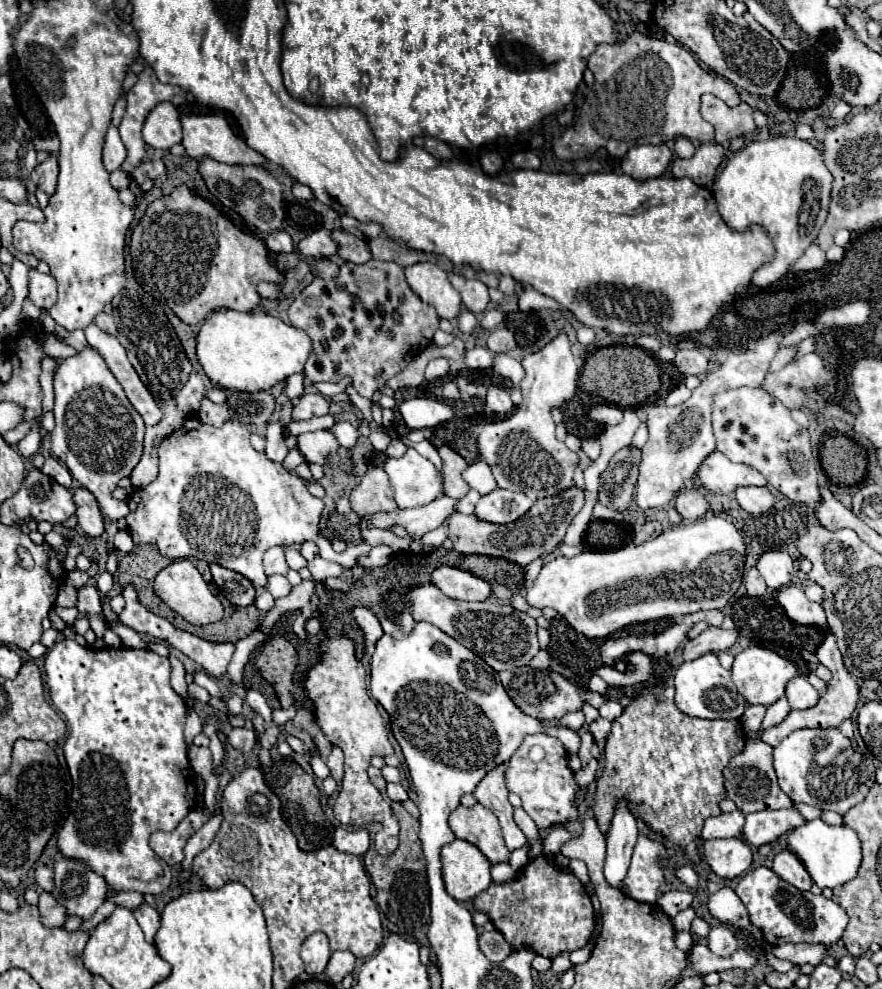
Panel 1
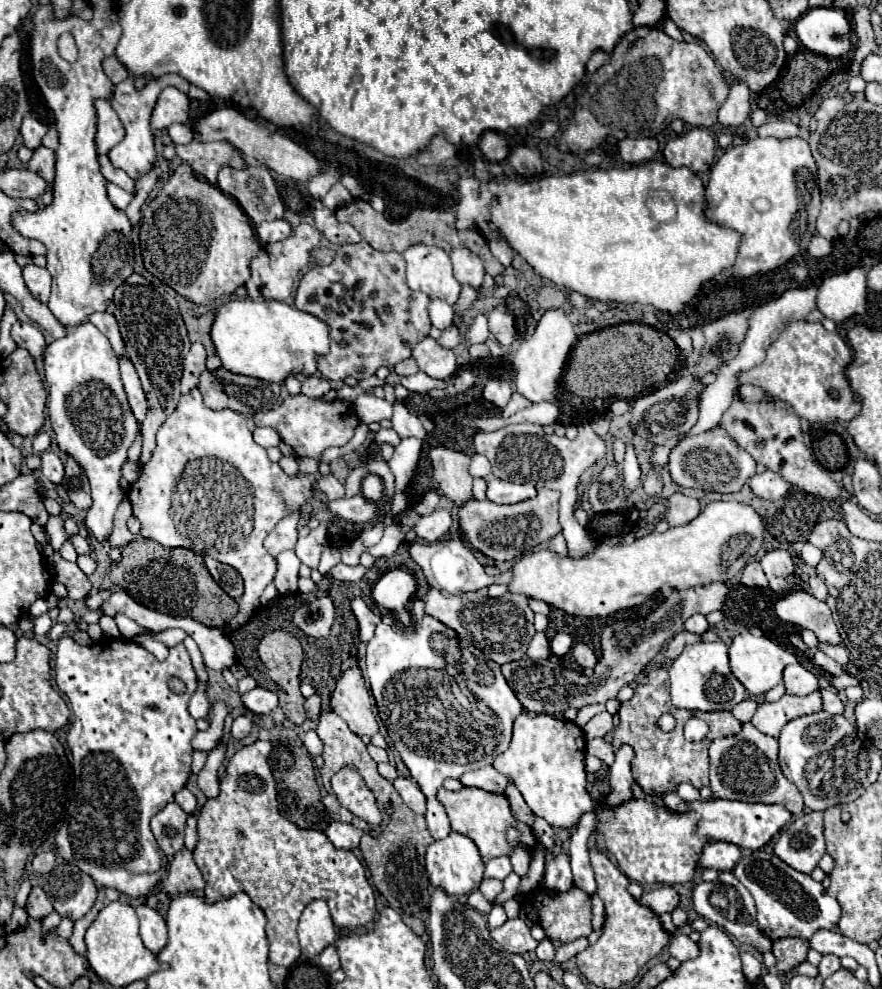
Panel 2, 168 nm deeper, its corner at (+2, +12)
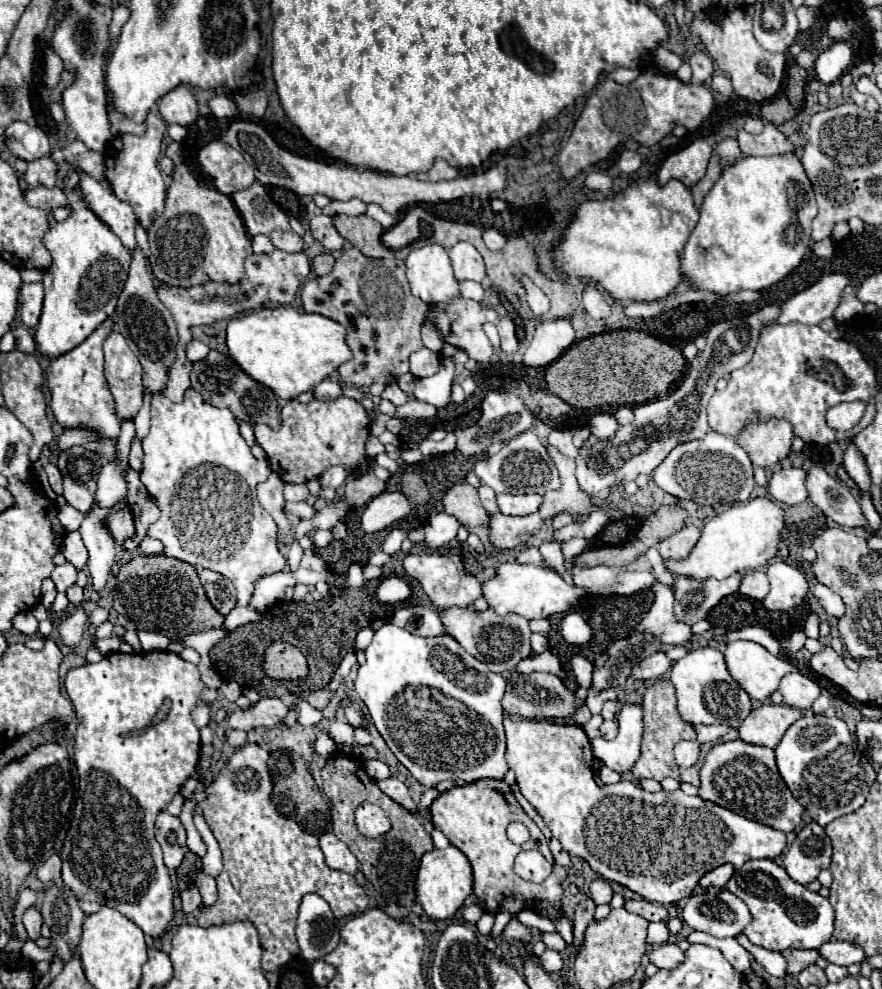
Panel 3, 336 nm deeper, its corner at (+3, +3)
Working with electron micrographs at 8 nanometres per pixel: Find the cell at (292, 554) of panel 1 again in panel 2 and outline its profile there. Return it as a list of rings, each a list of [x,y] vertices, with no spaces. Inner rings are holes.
[[[321,522],[317,529],[313,529],[307,537],[299,537],[295,543],[295,553],[297,557],[307,565],[307,567],[317,567],[319,565],[319,557],[323,547],[327,545],[328,525]]]

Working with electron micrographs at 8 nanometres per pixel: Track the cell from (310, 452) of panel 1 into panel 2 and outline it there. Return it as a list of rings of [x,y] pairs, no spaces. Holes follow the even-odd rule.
[[[289,395],[277,409],[257,413],[255,423],[257,423],[257,427],[277,429],[281,439],[285,443],[289,443],[299,457],[313,457],[319,461],[325,449],[345,445],[353,437],[353,431],[359,421],[349,403],[343,403],[343,401],[325,403],[325,401],[309,399],[303,395],[295,395],[295,397]]]

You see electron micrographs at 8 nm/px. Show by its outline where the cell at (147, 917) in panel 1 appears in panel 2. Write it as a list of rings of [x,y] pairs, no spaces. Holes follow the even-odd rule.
[[[141,905],[135,909],[141,921],[141,939],[147,949],[159,953],[159,949],[167,943],[167,925],[163,915],[157,909]]]

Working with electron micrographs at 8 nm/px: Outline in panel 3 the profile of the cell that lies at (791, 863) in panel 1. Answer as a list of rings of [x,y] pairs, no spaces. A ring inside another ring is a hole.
[[[810,822],[796,834],[796,840],[784,852],[784,868],[798,884],[810,884],[832,862],[832,842],[824,828]]]

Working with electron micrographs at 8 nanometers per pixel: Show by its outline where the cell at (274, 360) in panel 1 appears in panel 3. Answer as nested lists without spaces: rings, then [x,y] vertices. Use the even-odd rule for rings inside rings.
[[[292,306],[262,308],[242,318],[232,318],[226,330],[230,356],[250,374],[268,386],[278,398],[292,400],[312,390],[318,382],[336,374],[340,364],[352,358],[346,344],[346,328],[322,314],[308,314]]]

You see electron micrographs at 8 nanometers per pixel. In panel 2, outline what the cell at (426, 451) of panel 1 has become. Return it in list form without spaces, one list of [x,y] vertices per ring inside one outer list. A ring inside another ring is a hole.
[[[395,401],[393,405],[393,416],[391,418],[392,428],[399,433],[401,439],[405,437],[417,437],[425,439],[425,429],[421,427],[419,419],[411,414],[403,402]]]

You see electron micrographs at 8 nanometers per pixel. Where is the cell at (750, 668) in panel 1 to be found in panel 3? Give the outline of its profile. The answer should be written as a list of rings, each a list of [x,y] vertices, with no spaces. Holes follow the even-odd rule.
[[[736,640],[726,644],[724,658],[730,676],[754,700],[766,700],[780,684],[780,680],[794,670],[794,666],[778,656],[772,656],[756,642]]]

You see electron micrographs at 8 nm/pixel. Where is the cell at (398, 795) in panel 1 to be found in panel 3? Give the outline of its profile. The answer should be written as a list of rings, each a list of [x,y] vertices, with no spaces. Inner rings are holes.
[[[364,760],[362,764],[366,768],[366,774],[372,780],[382,780],[382,778],[388,778],[390,776],[390,770],[388,770],[388,766],[382,760]]]

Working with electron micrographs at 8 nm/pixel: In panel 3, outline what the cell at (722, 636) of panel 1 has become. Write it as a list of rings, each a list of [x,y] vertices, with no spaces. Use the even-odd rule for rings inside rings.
[[[656,652],[652,656],[646,656],[636,666],[632,666],[630,674],[636,680],[650,680],[650,678],[662,678],[664,672],[668,672],[672,662],[666,658],[664,652]]]

